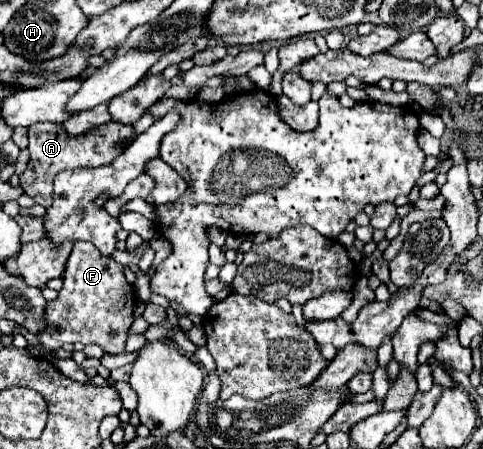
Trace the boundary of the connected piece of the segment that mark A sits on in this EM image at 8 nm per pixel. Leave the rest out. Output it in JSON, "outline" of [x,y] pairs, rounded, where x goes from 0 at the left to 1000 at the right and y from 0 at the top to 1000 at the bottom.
{"outline":[[[79,272],[58,285],[58,334],[62,334],[62,365],[41,388],[41,414],[50,428],[70,441],[75,454],[99,463],[108,454],[108,401],[120,383],[145,379],[145,374],[174,374],[174,370],[211,370],[228,365],[236,352],[244,352],[257,334],[257,307],[273,298],[273,281],[248,276],[248,272],[224,272],[211,281],[199,281],[166,303],[141,298],[128,281],[108,272]]]}

